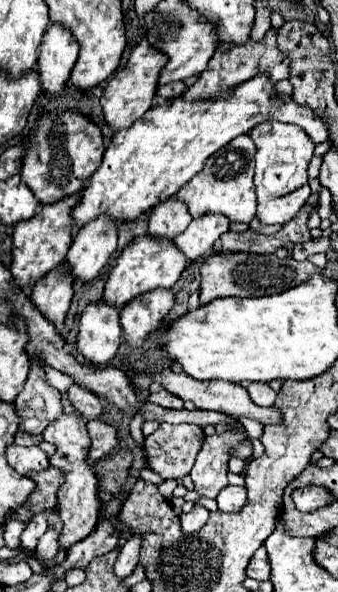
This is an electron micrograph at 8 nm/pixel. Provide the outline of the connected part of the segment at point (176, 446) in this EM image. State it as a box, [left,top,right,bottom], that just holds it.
[145,423,205,479]

